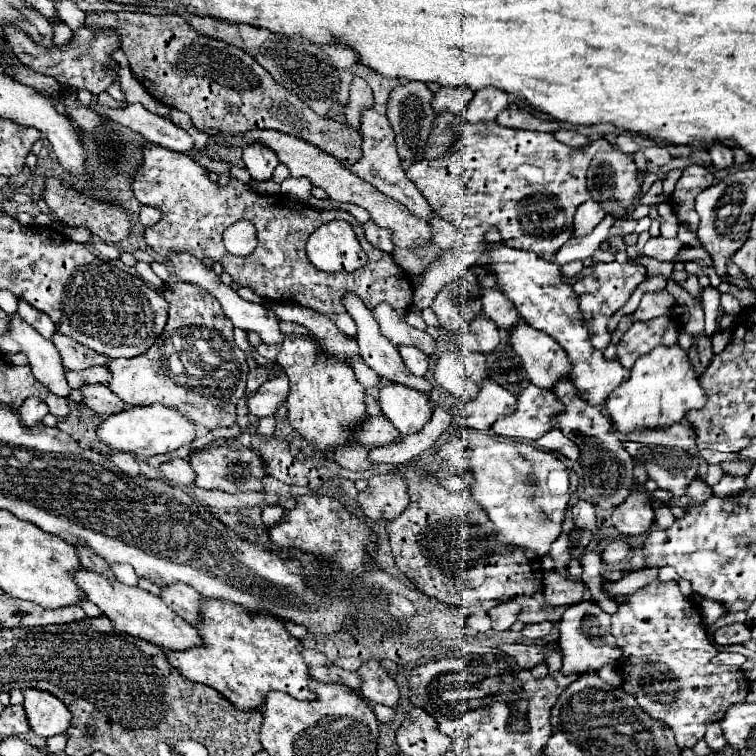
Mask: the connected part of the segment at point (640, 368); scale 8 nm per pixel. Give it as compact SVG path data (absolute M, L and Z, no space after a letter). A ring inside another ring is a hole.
M658 346L654 352L638 358L630 370L630 378L618 386L606 400L606 410L618 432L630 434L634 430L668 428L682 422L682 418L706 404L704 390L688 362L688 352L680 346Z

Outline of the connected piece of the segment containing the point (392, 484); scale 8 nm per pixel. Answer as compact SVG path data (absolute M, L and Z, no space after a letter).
M380 472L370 478L366 490L358 492L356 496L358 506L362 508L364 516L370 520L394 520L398 518L408 506L408 490L406 482L402 482L400 474L394 472Z

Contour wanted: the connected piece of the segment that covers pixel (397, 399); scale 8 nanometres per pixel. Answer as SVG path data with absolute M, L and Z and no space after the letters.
M382 382L380 408L394 428L404 436L420 432L432 416L430 400L424 394L394 382Z

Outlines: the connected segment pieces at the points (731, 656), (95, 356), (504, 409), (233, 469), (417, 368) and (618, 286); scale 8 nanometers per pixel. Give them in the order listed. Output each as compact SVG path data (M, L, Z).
M718 652L714 658L712 658L714 664L734 664L734 666L740 666L746 662L746 656L744 654L738 654L738 652Z
M60 332L54 334L52 342L58 348L66 370L78 370L80 372L80 370L86 370L90 366L108 364L106 356L102 356L102 354L98 354L98 352L94 352L94 350L90 350L90 348L86 348L86 346L66 338L66 336L62 336Z
M486 380L480 388L478 400L472 400L464 410L464 422L476 430L488 430L498 418L514 414L516 396L498 386L492 380Z
M216 440L212 444L208 444L206 448L194 452L190 456L190 464L196 472L196 488L204 488L204 490L220 490L220 492L228 492L228 494L240 494L240 492L262 492L262 478L268 474L266 472L266 462L252 450L242 446L236 440Z
M400 346L398 350L400 350L400 356L402 356L406 368L412 374L416 374L416 376L424 376L426 374L426 370L430 366L426 354L422 354L420 350L412 350L412 346Z
M610 262L610 264L598 264L594 268L594 276L600 280L600 290L596 294L580 296L580 310L584 314L584 324L594 332L590 338L594 348L606 350L606 346L610 344L610 338L612 338L612 334L606 328L606 322L614 312L618 312L628 302L628 298L636 290L636 286L646 278L646 268L638 266L638 264L630 264L630 262L626 262L626 264Z

